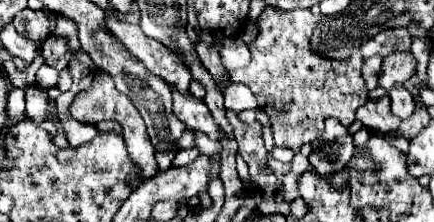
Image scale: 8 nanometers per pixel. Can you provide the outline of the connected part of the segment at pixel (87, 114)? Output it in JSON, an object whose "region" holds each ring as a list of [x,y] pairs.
{"region":[[[99,71],[93,85],[87,89],[87,91],[81,91],[73,105],[69,107],[71,115],[77,119],[77,121],[85,121],[85,123],[97,123],[97,121],[103,121],[103,119],[109,119],[109,121],[117,121],[121,127],[123,127],[123,133],[125,133],[125,143],[127,143],[127,151],[129,151],[129,159],[141,169],[139,171],[139,177],[135,179],[129,179],[127,185],[131,191],[139,189],[147,179],[151,179],[159,169],[157,169],[157,161],[153,157],[153,145],[149,141],[149,135],[145,131],[145,123],[143,123],[143,117],[139,115],[137,107],[129,101],[127,95],[119,93],[115,88],[115,85],[111,83],[111,77],[105,73],[105,71]]]}

